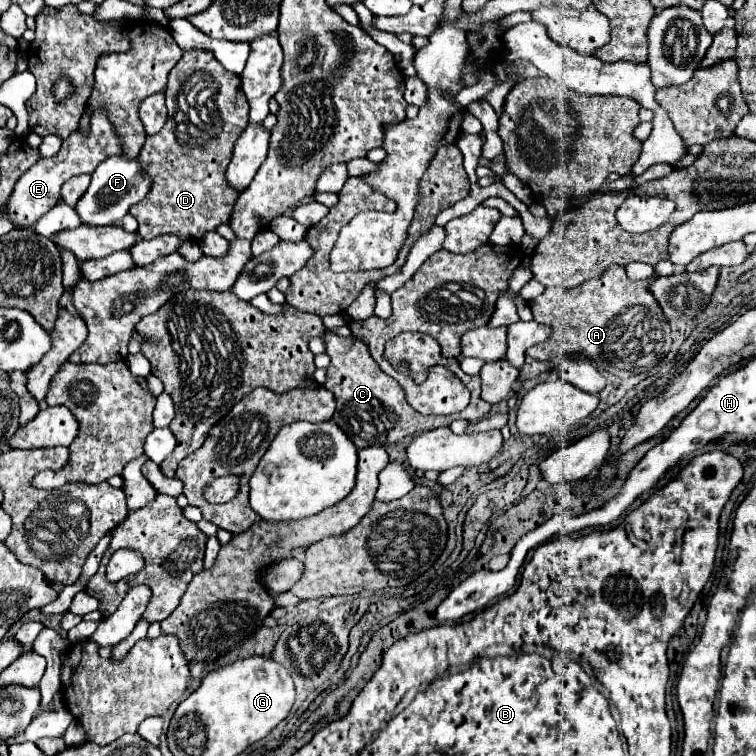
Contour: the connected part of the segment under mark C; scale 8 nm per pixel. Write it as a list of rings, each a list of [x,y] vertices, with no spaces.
[[[326,332],[326,354],[332,358],[328,366],[328,376],[324,386],[336,398],[334,422],[352,438],[358,448],[368,448],[374,444],[398,442],[408,434],[434,430],[440,426],[448,426],[456,416],[422,416],[416,412],[404,396],[400,384],[384,374],[378,364],[372,360],[368,348],[358,338],[336,338]]]

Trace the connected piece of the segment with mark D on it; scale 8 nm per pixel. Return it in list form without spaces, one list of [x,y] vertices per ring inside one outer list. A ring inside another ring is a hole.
[[[184,52],[168,74],[166,84],[168,120],[164,128],[148,136],[140,162],[154,178],[148,196],[128,212],[138,220],[138,234],[152,240],[162,234],[198,242],[206,232],[228,224],[238,192],[224,184],[224,172],[232,158],[236,138],[248,124],[248,100],[240,90],[240,78],[224,70],[210,52]]]

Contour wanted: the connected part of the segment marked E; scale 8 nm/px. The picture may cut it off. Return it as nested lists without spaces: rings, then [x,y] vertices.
[[[104,110],[90,112],[90,130],[88,134],[80,134],[80,130],[72,132],[64,142],[56,156],[40,158],[32,168],[28,168],[16,182],[14,192],[8,200],[8,216],[18,226],[30,226],[40,216],[44,216],[50,208],[54,208],[60,200],[60,188],[62,184],[72,178],[74,174],[92,174],[100,162],[104,162],[108,156],[120,156],[122,154],[122,138],[116,134],[112,122],[108,120]]]

